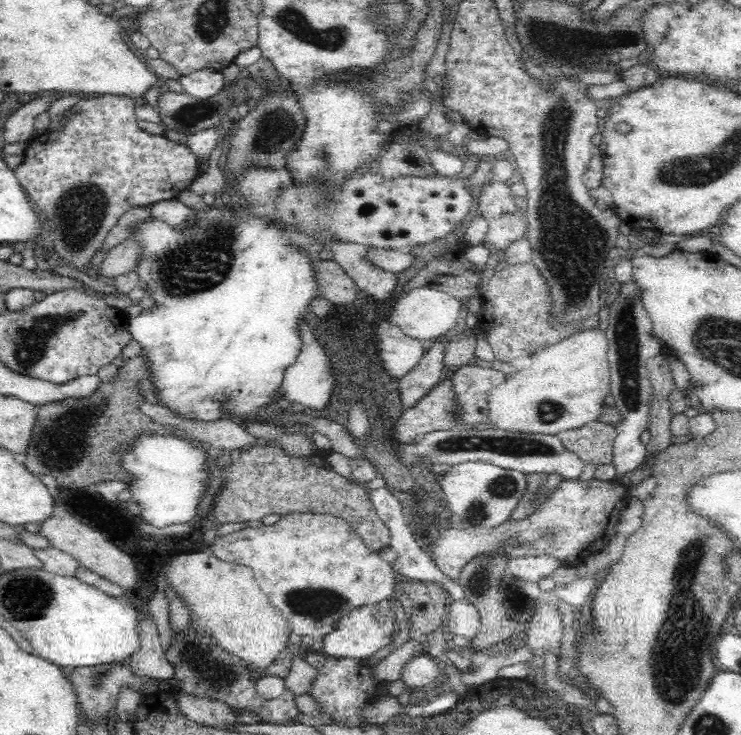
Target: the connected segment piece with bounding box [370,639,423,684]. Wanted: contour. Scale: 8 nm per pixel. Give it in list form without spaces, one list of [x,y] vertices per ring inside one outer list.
[[[408,639],[401,647],[394,649],[384,659],[377,661],[372,666],[372,677],[389,684],[399,680],[399,674],[402,672],[403,666],[413,657],[422,654],[420,643],[416,643]]]

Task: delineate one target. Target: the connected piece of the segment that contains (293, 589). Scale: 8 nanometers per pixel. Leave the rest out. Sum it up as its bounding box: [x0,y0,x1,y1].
[207,513,398,641]

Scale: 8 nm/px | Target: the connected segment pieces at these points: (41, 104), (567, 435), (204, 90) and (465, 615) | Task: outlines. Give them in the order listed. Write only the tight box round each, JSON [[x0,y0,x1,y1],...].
[[3,94,55,144],[557,421,617,465],[179,68,222,99],[447,599,480,639]]

